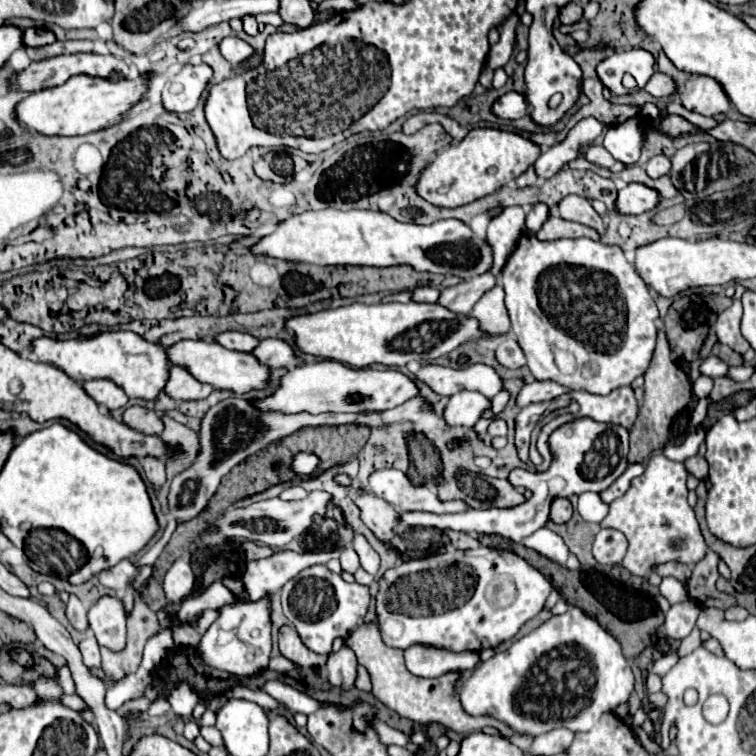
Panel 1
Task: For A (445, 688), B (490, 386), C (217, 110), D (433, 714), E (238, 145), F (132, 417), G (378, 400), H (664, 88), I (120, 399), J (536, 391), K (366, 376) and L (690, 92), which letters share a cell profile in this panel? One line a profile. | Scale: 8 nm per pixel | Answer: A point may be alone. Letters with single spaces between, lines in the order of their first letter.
A D
B
C E
F
G K
H
I
J
L

